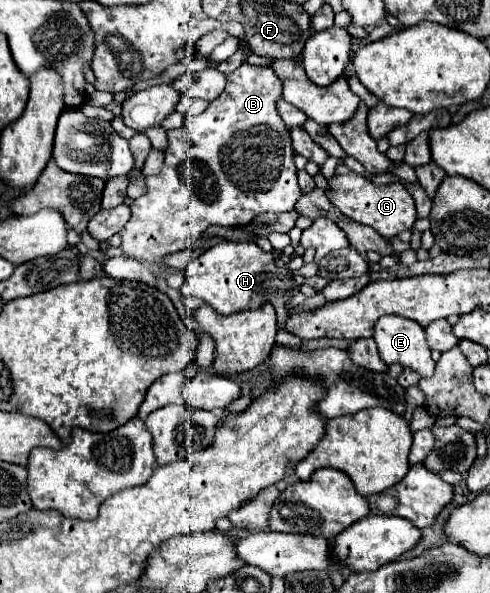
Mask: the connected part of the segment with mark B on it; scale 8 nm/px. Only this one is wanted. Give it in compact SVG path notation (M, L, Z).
M242 64L236 72L226 76L226 90L210 102L208 110L198 114L198 116L184 116L184 124L178 130L170 130L168 132L168 150L166 150L166 160L162 166L162 172L156 176L146 176L146 192L136 198L132 202L132 218L128 220L128 224L122 228L122 250L124 254L130 254L138 260L146 260L146 262L154 262L158 264L158 260L166 254L172 252L180 252L184 248L188 248L192 242L196 242L200 238L200 234L208 228L208 226L246 226L250 224L258 214L264 212L288 212L294 210L298 196L302 196L298 180L296 180L296 166L294 166L294 148L290 144L290 134L288 128L282 124L282 118L276 114L276 98L282 94L282 80L274 74L272 68L264 68L264 66L252 66L252 64Z

